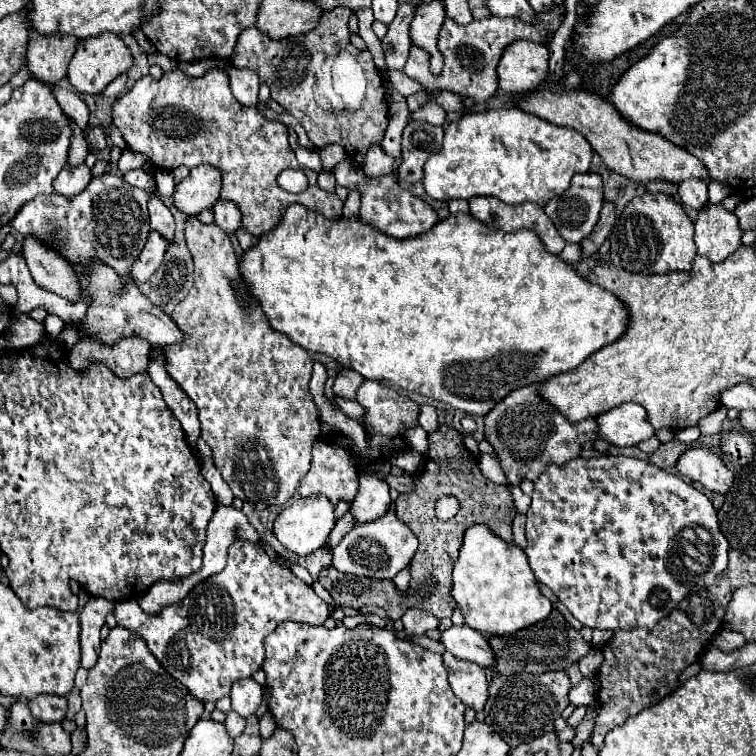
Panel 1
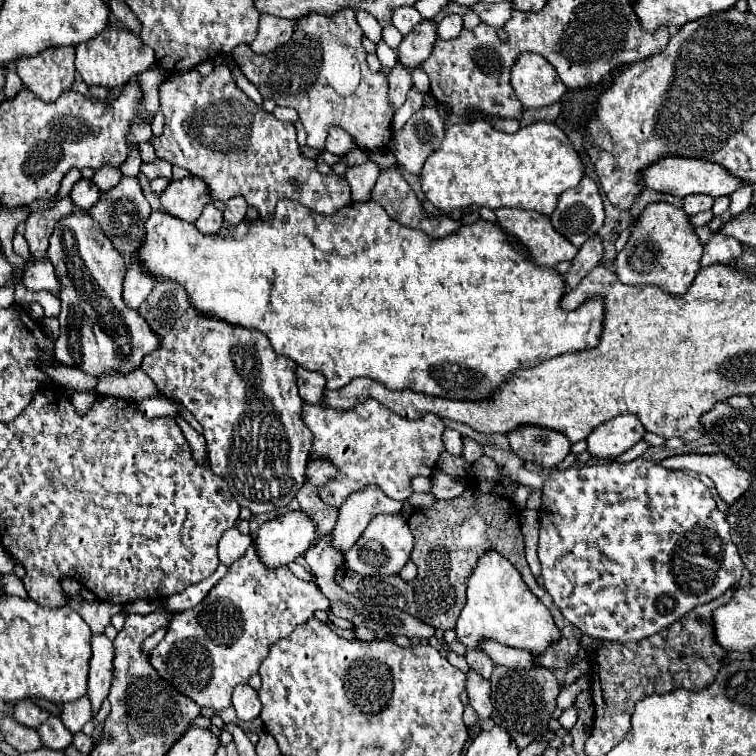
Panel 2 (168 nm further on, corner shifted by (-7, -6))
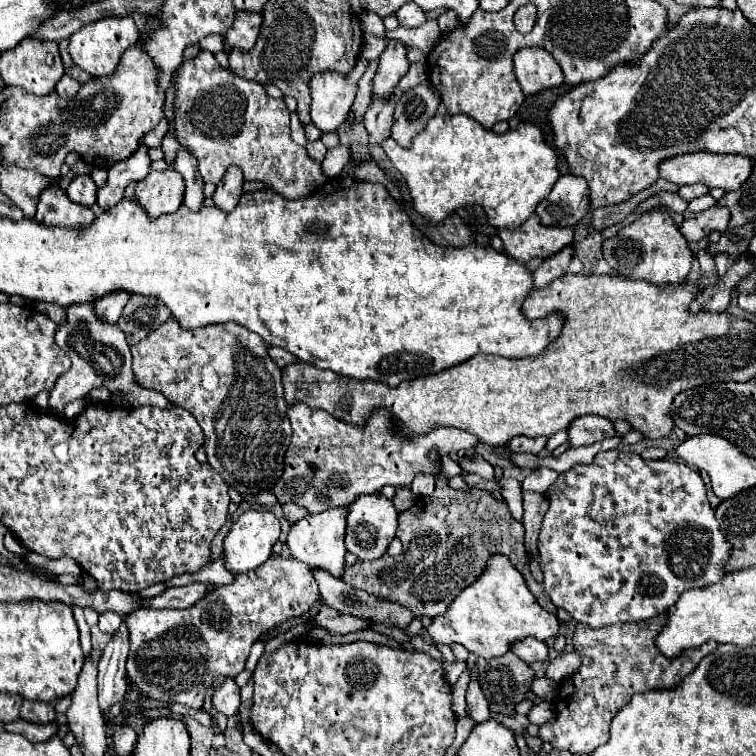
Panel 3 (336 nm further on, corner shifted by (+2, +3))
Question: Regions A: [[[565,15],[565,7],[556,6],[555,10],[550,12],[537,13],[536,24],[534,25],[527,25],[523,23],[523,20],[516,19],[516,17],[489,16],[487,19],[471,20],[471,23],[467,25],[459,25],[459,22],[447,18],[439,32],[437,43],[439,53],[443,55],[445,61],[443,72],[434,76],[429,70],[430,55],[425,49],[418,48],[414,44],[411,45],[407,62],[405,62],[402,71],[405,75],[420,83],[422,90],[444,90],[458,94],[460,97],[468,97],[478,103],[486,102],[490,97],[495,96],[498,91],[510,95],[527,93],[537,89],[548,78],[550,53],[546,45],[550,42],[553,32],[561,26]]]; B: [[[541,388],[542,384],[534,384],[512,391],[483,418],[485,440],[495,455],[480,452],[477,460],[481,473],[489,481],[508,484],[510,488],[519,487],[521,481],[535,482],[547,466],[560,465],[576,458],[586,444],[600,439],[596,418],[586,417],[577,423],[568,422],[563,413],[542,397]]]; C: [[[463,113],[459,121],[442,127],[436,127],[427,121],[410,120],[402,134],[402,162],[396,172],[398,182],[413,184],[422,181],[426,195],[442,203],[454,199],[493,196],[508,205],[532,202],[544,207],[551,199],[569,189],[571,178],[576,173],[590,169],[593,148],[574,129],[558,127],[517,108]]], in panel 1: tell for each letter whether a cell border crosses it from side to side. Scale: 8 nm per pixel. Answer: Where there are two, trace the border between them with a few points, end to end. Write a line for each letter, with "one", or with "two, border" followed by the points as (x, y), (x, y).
A: two, border (546, 44), (527, 39), (511, 42), (502, 51), (496, 64), (498, 90)
B: two, border (494, 455), (501, 469), (508, 483)
C: two, border (445, 126), (443, 128), (441, 148), (434, 152), (422, 166), (422, 180)

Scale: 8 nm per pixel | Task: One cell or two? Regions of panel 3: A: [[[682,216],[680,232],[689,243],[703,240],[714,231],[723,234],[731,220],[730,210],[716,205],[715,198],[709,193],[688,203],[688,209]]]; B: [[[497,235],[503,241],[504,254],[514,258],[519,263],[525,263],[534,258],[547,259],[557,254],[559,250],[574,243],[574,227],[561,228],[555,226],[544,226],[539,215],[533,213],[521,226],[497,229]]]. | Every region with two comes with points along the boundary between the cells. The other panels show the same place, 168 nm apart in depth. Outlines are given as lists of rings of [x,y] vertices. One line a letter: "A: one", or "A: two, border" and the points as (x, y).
A: two, border (715, 205), (702, 211), (687, 209)
B: one

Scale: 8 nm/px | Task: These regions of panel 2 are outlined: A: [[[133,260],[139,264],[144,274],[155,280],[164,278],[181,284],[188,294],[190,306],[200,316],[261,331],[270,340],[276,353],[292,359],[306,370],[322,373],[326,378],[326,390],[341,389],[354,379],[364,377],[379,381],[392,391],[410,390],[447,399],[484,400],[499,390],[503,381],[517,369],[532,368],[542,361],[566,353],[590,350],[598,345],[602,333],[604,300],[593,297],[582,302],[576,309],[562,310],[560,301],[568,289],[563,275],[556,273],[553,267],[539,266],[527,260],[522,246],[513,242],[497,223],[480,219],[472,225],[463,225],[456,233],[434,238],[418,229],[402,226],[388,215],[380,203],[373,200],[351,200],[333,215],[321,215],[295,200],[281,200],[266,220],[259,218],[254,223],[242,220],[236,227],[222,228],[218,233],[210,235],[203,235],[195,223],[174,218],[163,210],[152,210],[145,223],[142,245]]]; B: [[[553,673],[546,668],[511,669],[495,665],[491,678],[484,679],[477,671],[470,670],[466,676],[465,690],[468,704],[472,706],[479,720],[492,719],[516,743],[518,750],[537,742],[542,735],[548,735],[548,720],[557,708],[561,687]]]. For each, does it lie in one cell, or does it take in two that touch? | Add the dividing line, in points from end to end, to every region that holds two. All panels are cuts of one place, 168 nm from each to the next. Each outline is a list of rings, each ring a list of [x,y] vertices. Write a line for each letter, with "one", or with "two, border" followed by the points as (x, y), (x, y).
A: one
B: two, border (489, 680), (492, 705), (491, 717)

